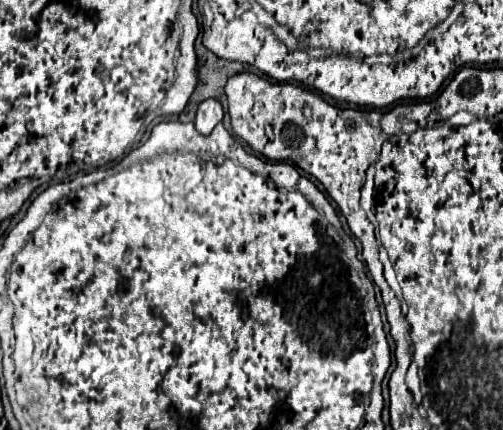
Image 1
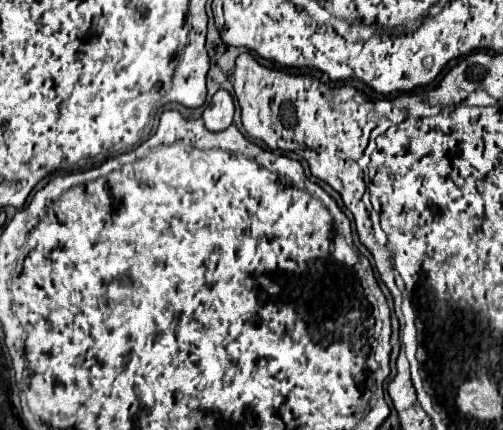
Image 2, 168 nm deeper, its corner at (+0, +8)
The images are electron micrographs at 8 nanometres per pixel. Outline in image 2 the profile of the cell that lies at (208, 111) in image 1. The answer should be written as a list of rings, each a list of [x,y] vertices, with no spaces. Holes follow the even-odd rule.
[[[218,90],[210,102],[210,106],[204,110],[204,124],[210,132],[226,130],[232,124],[234,108],[232,108],[232,96],[226,90]]]

